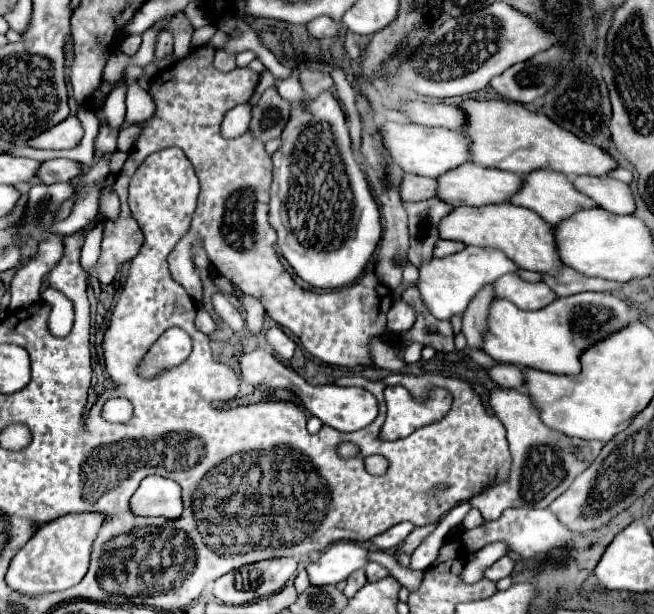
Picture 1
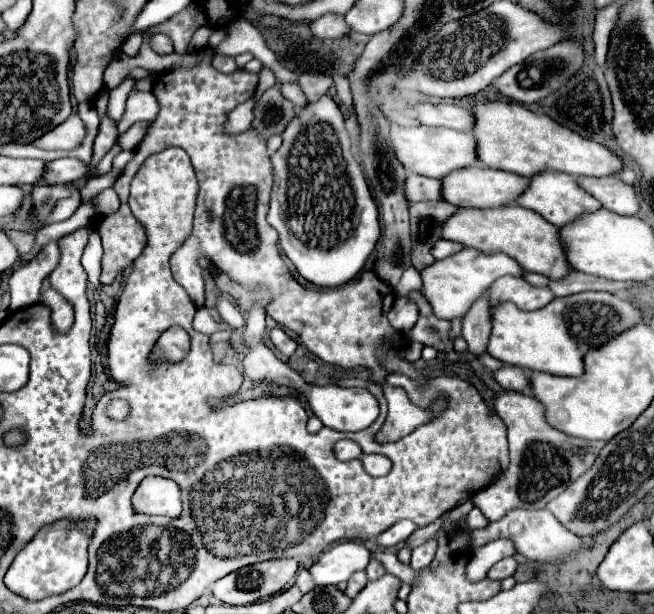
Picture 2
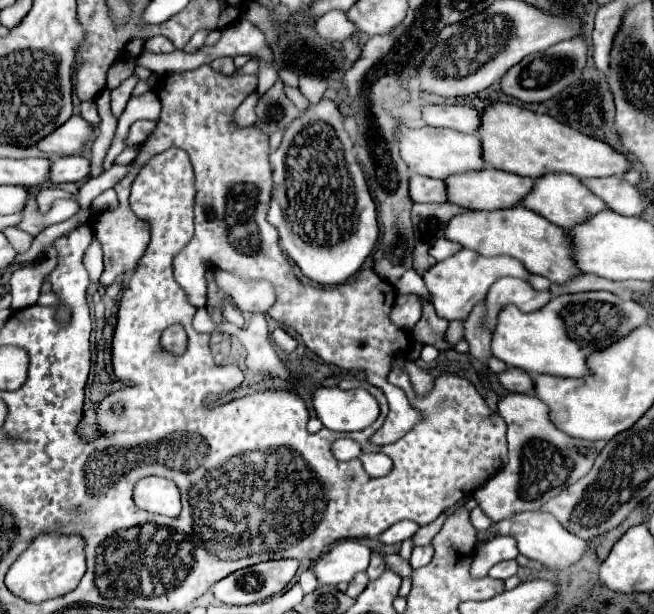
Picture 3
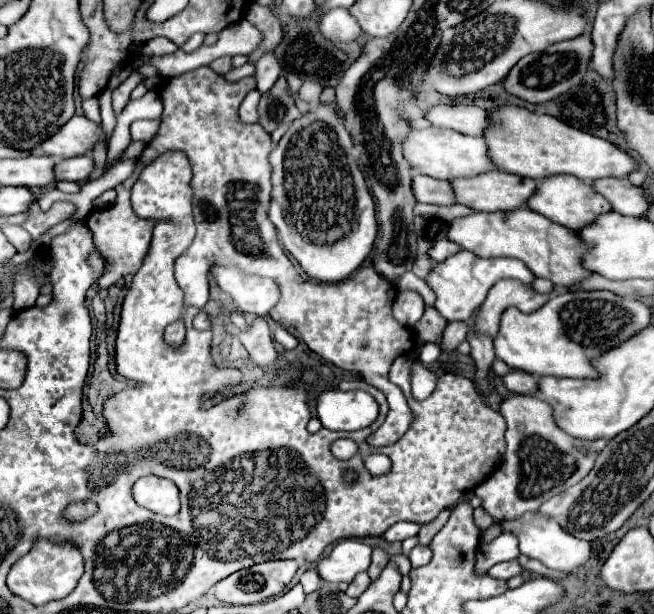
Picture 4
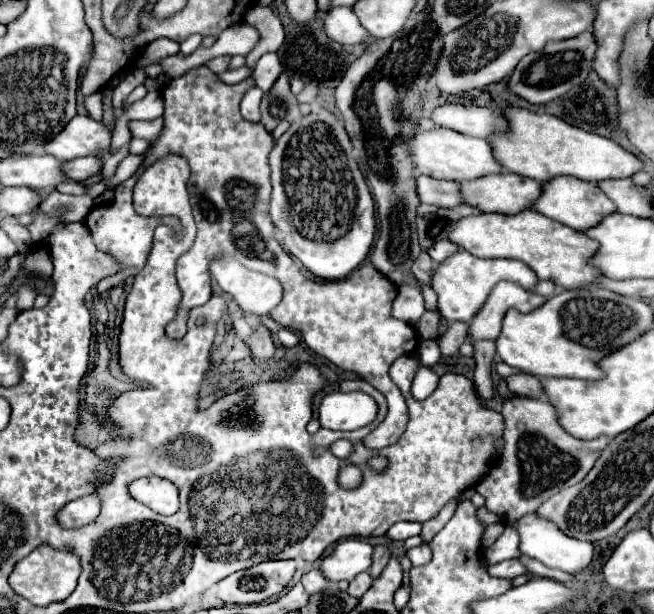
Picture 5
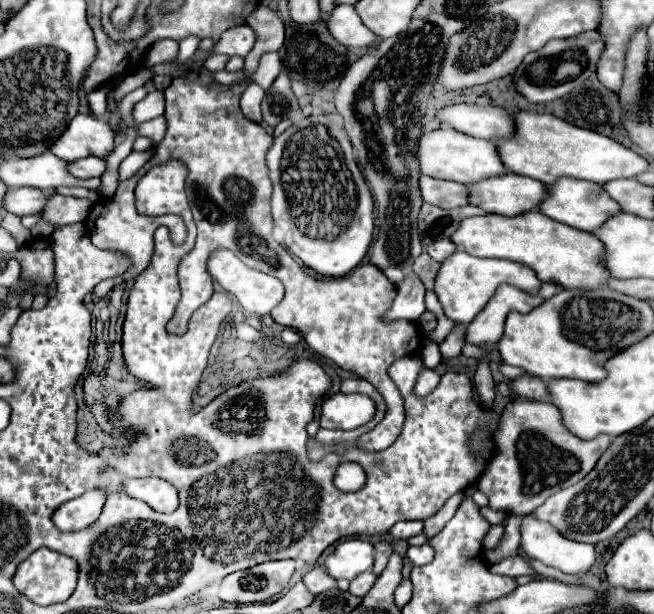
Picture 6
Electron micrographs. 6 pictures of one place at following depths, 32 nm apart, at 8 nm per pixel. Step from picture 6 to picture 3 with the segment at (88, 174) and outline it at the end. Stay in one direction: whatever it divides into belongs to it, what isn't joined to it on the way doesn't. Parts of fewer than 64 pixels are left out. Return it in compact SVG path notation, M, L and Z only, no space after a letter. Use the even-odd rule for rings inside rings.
M66 156L58 158L50 166L50 182L62 184L62 182L82 182L88 178L90 172L90 160L80 156Z

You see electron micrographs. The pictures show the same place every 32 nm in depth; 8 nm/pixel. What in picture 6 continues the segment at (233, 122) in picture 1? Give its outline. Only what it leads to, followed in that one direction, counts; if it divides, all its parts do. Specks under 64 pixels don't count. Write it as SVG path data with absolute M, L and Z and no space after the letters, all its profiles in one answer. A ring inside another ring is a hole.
M250 84L244 94L242 94L242 100L240 100L240 108L242 108L242 114L252 120L252 122L260 122L260 102L264 98L264 90L258 86L258 84Z

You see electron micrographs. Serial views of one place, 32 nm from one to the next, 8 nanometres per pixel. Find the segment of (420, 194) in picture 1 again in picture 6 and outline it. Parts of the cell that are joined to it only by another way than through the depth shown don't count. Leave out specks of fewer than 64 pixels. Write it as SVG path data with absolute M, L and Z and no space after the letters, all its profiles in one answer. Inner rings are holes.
M422 176L420 178L420 194L422 194L424 202L436 204L440 208L458 208L458 206L468 204L466 188L464 188L464 184L458 184L458 182Z

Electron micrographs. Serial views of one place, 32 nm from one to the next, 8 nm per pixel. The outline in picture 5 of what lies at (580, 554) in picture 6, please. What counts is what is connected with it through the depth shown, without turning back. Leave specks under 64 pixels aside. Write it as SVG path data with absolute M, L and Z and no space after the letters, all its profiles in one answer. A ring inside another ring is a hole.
M538 514L522 516L520 520L514 522L514 528L520 534L520 552L530 556L530 558L540 560L542 564L546 564L550 568L558 568L558 570L564 570L568 574L574 574L574 572L586 568L592 560L592 552L594 552L592 544L582 542L582 540L572 540L570 536L564 536L564 532L560 532L560 528L556 528L556 524L552 524L550 520L540 518Z

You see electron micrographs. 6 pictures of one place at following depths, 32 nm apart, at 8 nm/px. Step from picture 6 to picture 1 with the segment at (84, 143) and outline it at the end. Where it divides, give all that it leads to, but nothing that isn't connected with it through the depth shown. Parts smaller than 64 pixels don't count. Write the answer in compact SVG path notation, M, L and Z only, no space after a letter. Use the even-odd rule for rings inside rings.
M68 116L56 128L48 128L48 132L40 132L40 136L34 136L26 144L40 150L68 150L74 148L82 140L82 126L76 116Z

